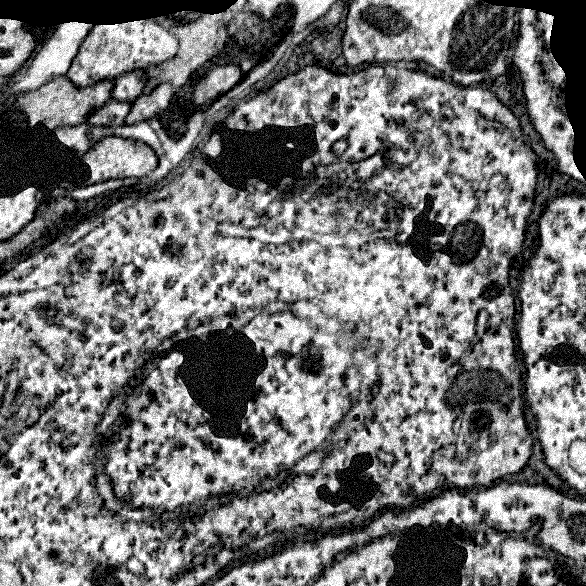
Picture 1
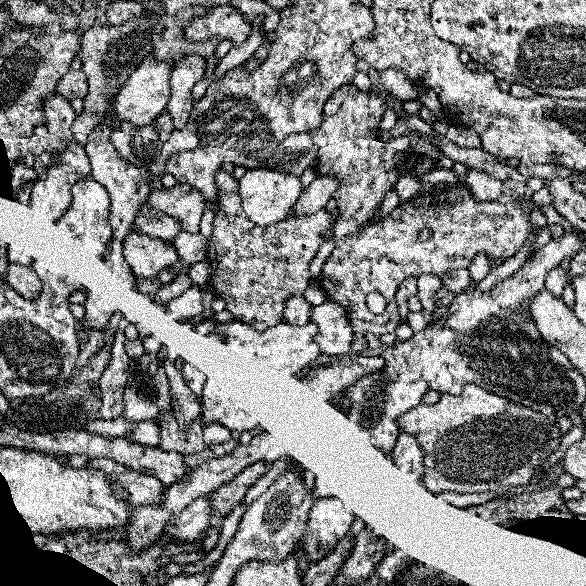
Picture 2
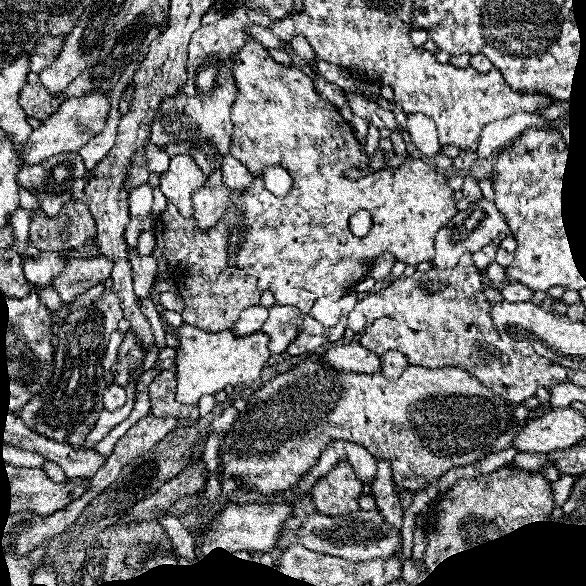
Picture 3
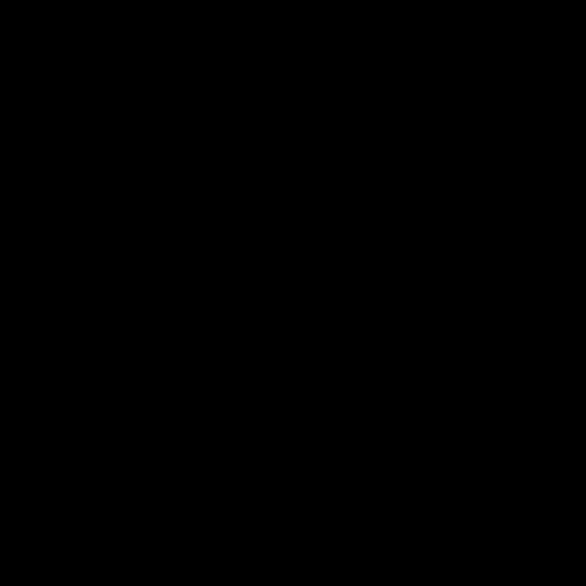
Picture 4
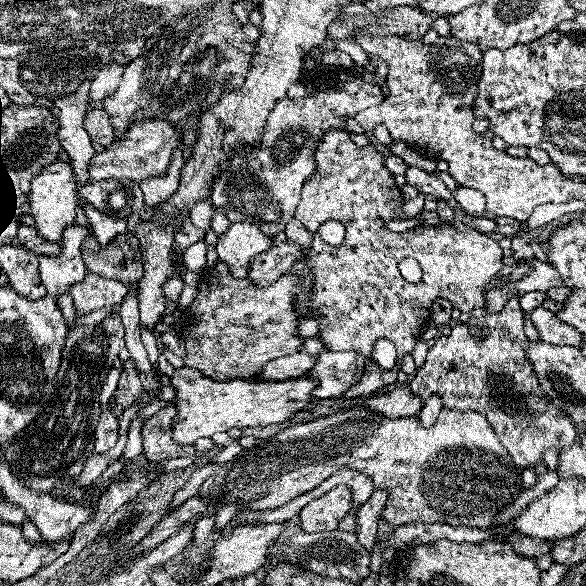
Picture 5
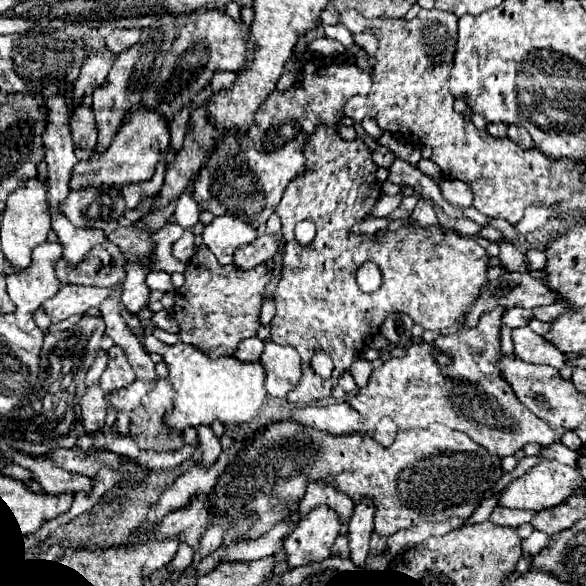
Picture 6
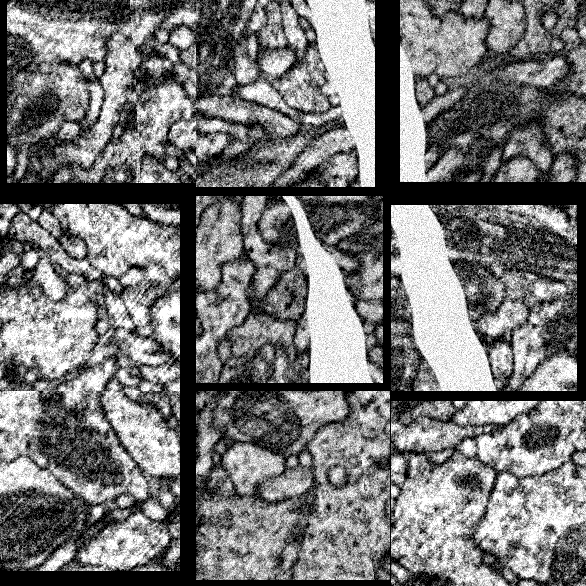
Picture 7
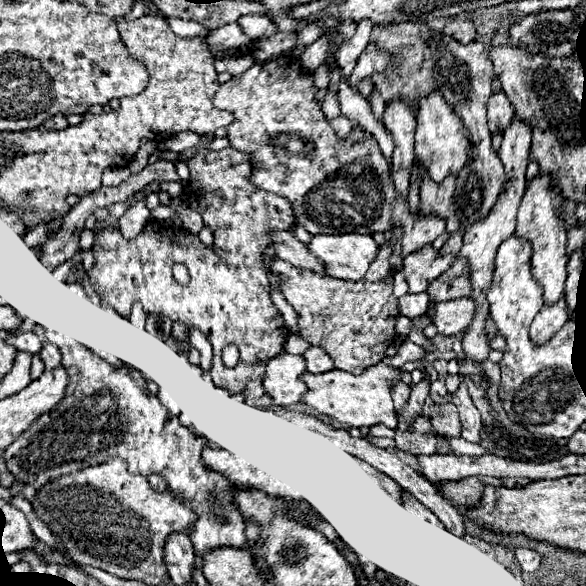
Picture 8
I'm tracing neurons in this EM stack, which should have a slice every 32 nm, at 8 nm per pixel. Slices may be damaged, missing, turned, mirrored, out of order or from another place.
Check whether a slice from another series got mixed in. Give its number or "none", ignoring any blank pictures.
1

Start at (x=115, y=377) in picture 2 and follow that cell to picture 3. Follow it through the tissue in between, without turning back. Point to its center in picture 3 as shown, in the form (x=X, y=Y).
(x=115, y=397)

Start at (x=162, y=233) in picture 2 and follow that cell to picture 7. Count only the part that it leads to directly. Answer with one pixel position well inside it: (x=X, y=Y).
(x=290, y=295)

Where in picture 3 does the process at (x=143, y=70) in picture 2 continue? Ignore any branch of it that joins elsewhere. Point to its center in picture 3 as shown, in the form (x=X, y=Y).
(x=73, y=125)

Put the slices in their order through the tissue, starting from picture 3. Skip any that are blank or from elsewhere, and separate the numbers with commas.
3, 5, 6, 7, 8, 2

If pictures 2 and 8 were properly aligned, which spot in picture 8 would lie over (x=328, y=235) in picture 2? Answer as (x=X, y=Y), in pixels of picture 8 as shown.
(x=270, y=279)

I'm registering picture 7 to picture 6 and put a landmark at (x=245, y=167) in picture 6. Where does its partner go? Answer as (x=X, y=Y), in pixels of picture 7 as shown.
(x=275, y=401)

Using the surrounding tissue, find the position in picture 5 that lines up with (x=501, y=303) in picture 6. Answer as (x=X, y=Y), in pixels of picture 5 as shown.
(x=519, y=286)

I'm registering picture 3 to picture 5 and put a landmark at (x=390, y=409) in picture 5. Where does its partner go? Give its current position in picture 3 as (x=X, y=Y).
(x=340, y=367)

